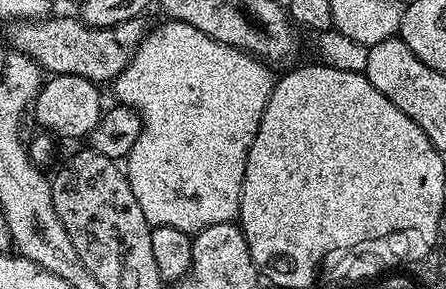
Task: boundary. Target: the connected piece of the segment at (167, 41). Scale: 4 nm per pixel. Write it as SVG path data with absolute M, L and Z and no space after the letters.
M173 20L163 21L163 26L158 26L154 31L147 33L139 42L132 60L118 77L113 79L114 94L119 103L130 107L138 114L142 121L140 136L136 136L136 144L132 144L132 152L124 159L126 178L132 188L132 196L136 196L136 204L144 212L144 220L149 222L151 227L167 226L168 228L180 228L180 232L188 235L196 235L204 228L212 224L224 224L234 222L238 218L238 209L242 203L242 181L244 180L244 168L248 160L248 151L256 132L260 128L260 120L264 116L264 108L268 104L270 94L274 90L276 74L269 70L263 59L247 54L245 50L237 50L234 46L224 44L196 28L192 24L175 22Z

